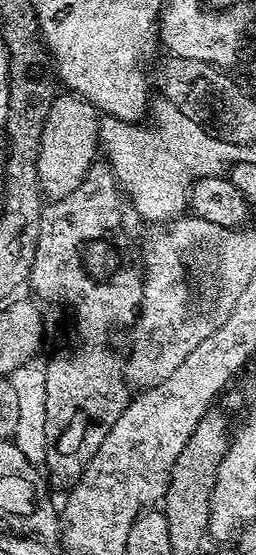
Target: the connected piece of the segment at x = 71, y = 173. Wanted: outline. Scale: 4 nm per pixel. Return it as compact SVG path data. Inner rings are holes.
M71 92L61 93L54 98L52 107L49 108L49 115L46 116L45 128L42 129L41 151L38 152L37 160L40 190L45 199L55 200L70 196L70 192L74 192L74 188L78 188L78 184L82 184L88 170L97 161L101 119L96 107L89 104L85 98L77 98Z

